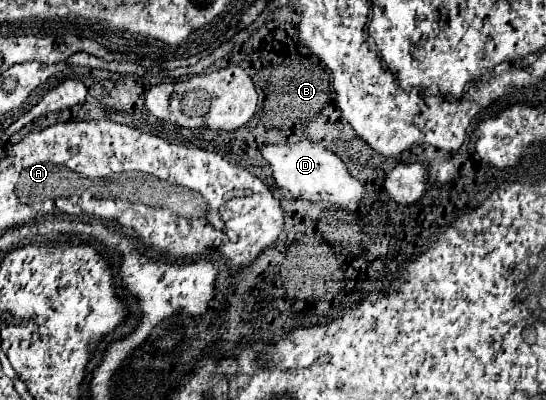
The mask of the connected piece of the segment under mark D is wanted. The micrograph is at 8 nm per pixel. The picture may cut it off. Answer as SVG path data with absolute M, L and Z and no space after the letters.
M300 142L294 146L288 144L266 144L262 146L262 156L270 162L274 172L274 182L278 188L288 190L294 198L316 202L316 204L336 204L342 208L360 206L366 198L370 198L372 190L362 184L362 180L348 174L344 162L328 152L326 148L312 144L312 142Z

